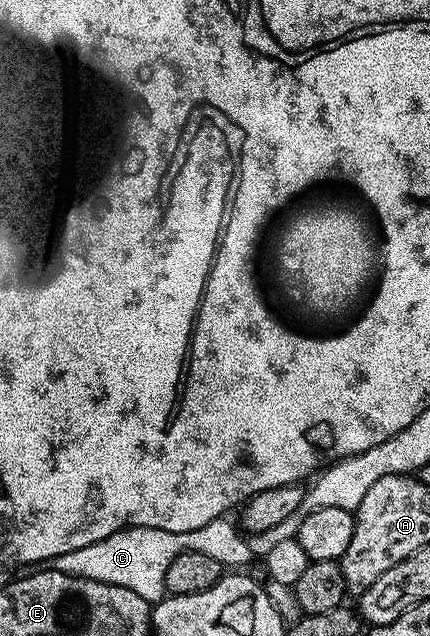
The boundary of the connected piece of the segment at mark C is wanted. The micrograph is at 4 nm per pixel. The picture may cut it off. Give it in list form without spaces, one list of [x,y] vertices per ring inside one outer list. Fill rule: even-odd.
[[[224,516],[217,520],[209,520],[205,528],[197,528],[193,532],[165,532],[157,528],[144,526],[128,526],[113,536],[105,536],[105,540],[97,540],[97,544],[89,544],[89,548],[77,548],[77,552],[65,552],[53,559],[53,568],[57,572],[72,574],[78,578],[97,580],[105,584],[113,584],[121,588],[129,588],[129,592],[137,592],[148,604],[162,602],[165,597],[163,584],[165,572],[169,564],[181,552],[196,550],[205,552],[205,556],[213,556],[224,564],[236,562],[236,567],[243,568],[253,558],[247,538],[240,527]]]

